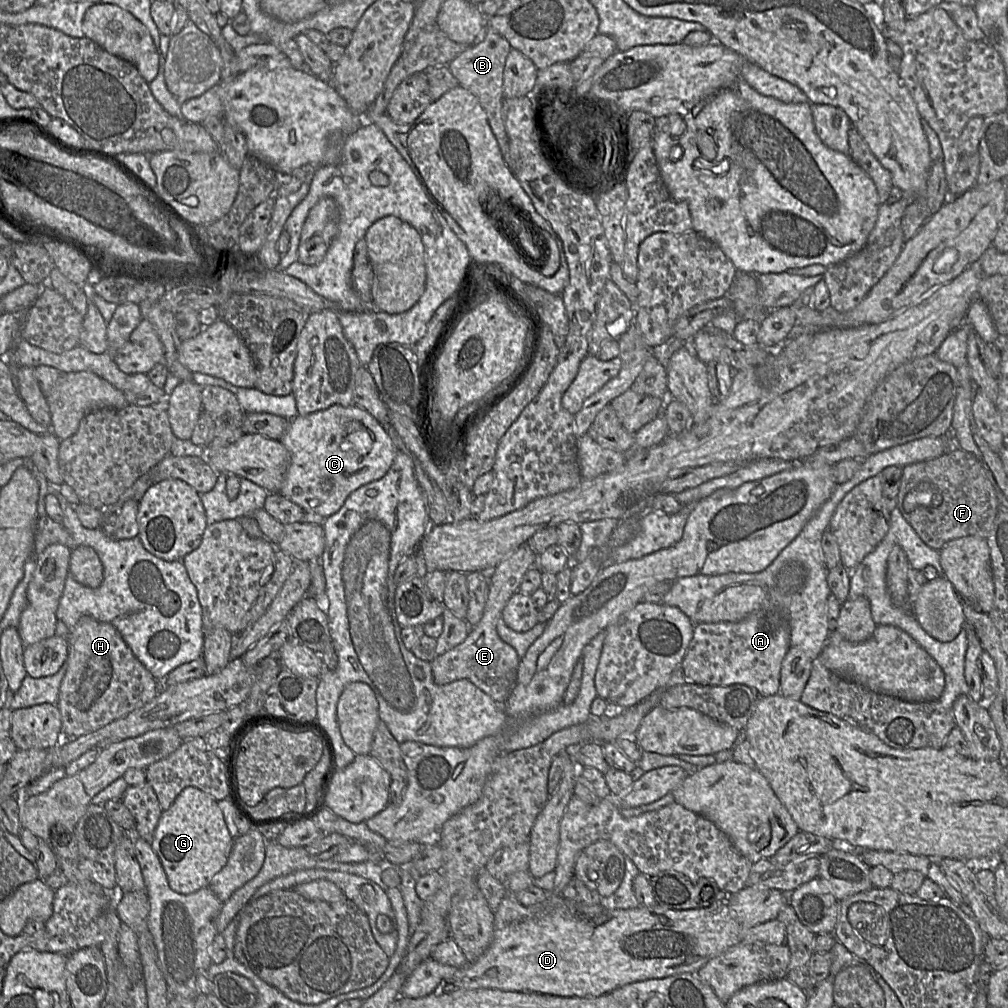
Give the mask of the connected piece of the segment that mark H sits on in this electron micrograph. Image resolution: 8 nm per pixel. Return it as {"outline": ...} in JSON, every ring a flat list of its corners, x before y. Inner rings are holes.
{"outline":[[84,615,79,619,73,630,70,631,68,636,68,641,69,641,69,655,67,658,68,666,60,685,59,699,57,703,62,717,63,740,65,738,78,738,84,734,98,730,101,727,111,723,112,721,117,720,138,708,141,708,142,706,153,700,156,697,156,695,159,693,162,682,156,680,153,677,153,675,145,668,145,666,138,660,138,658,134,655,130,647,124,641,119,631,112,624,99,621,90,615]]}

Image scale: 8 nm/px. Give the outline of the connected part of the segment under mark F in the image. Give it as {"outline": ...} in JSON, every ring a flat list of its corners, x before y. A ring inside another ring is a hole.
{"outline":[[960,448,937,458,905,466,897,507,924,543,939,552,946,543,957,538,978,536,987,539,1001,509,995,489,982,465,972,453],[922,482,933,484,941,492,942,502,937,507,918,507,912,512,907,512,903,505,904,498]]}

